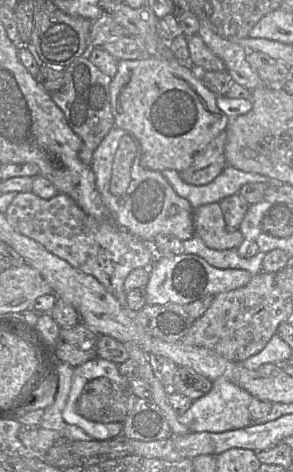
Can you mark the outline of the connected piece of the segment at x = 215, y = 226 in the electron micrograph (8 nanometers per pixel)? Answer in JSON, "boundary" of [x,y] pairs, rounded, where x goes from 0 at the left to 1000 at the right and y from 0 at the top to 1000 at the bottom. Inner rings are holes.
{"boundary":[[[724,428],[659,443],[662,498],[730,530],[775,530],[809,523],[833,502],[816,485],[775,481],[747,430]]]}

